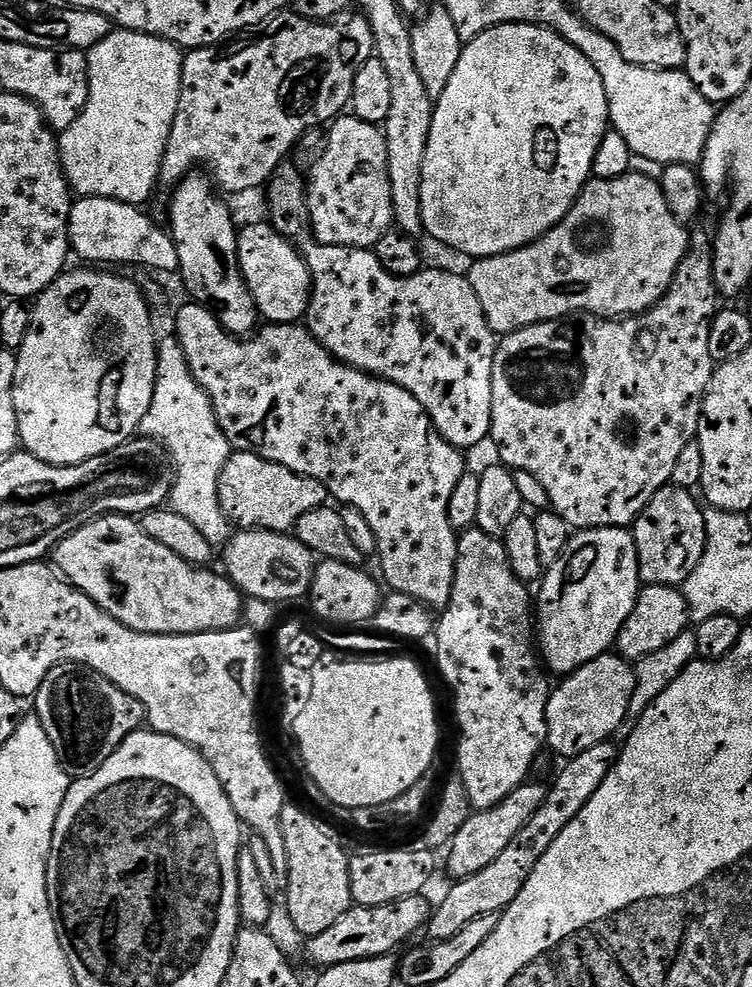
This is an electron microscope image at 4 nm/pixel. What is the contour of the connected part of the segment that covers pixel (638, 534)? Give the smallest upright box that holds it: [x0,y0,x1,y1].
[630,486,706,588]

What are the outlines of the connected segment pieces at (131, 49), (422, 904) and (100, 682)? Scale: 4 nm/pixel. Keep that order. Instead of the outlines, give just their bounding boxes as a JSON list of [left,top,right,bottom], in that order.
[[59,30,185,206],[307,894,433,969],[34,662,146,778]]

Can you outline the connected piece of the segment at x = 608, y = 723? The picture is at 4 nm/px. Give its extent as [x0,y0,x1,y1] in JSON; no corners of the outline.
[547,654,636,758]

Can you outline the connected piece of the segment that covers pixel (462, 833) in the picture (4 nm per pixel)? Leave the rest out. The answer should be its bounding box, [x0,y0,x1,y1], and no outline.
[446,782,548,880]

